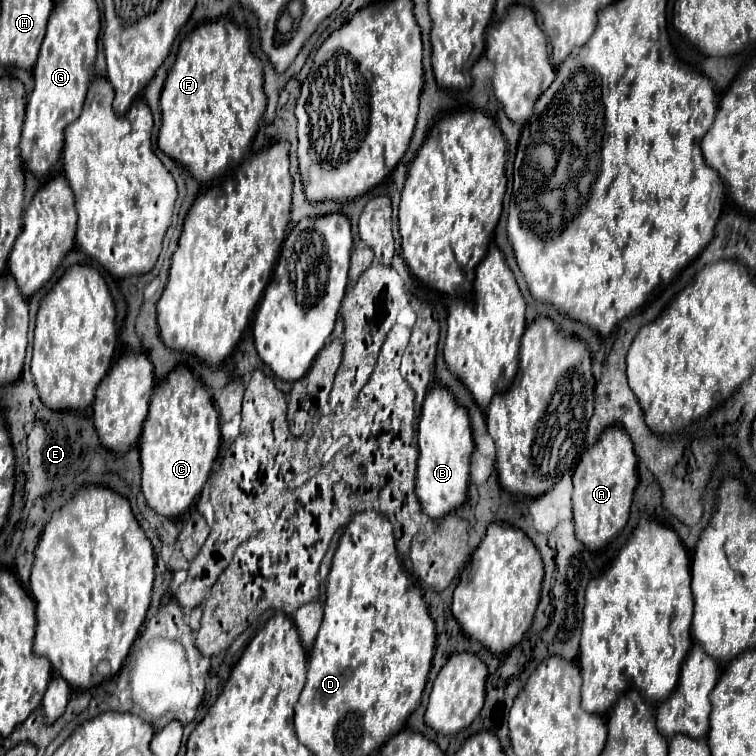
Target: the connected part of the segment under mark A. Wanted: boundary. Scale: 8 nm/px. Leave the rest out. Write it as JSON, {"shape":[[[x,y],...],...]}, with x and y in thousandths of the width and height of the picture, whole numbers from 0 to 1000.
{"shape":[[[820,563],[799,569],[799,574],[794,574],[794,579],[767,603],[757,630],[759,693],[762,712],[767,712],[767,717],[772,717],[772,722],[778,722],[780,728],[791,728],[804,720],[828,696],[836,653],[844,640],[841,614],[844,606],[839,601],[836,582]]]}

